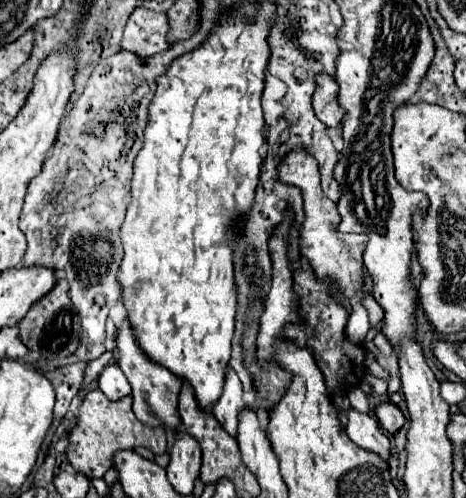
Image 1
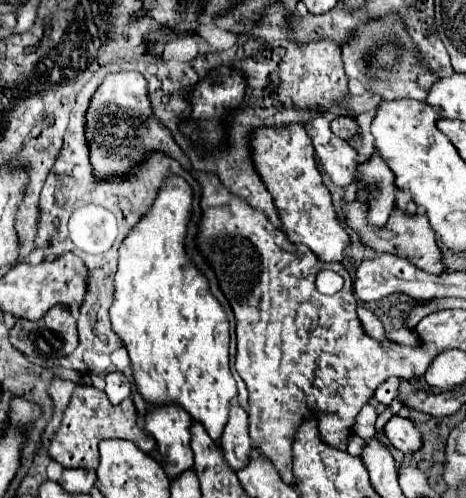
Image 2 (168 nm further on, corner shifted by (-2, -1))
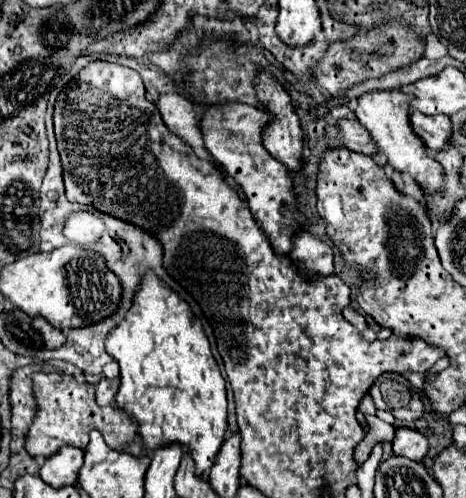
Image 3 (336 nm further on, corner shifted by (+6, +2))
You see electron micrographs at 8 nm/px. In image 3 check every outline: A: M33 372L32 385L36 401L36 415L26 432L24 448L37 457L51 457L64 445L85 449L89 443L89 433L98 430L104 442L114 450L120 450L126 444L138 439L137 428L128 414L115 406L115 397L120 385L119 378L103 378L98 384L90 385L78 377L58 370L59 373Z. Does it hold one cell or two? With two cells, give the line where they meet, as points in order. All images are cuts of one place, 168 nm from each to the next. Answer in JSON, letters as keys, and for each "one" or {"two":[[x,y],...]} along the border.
{"A":{"two":[[95,386],[95,401],[99,405],[114,404]]}}

